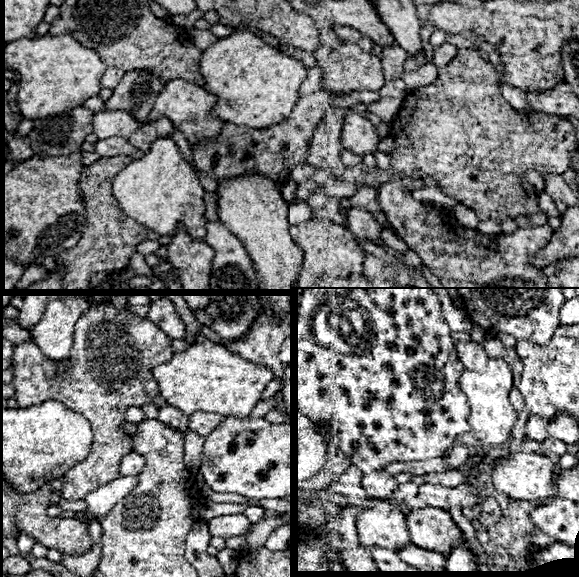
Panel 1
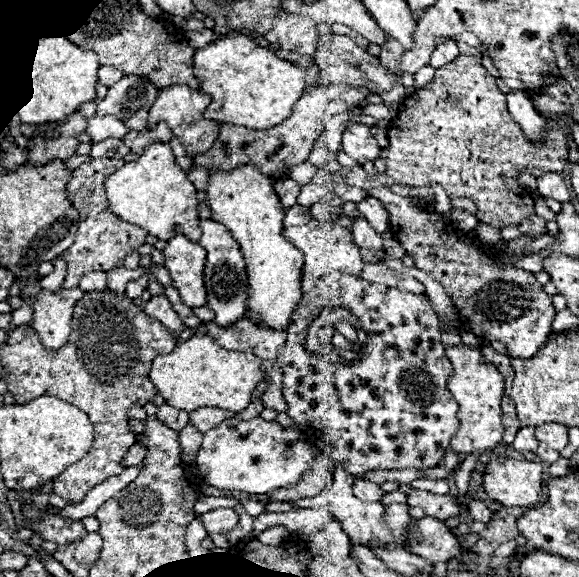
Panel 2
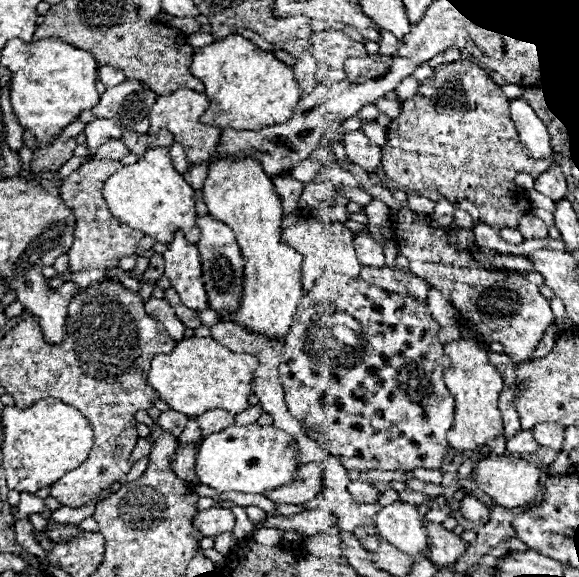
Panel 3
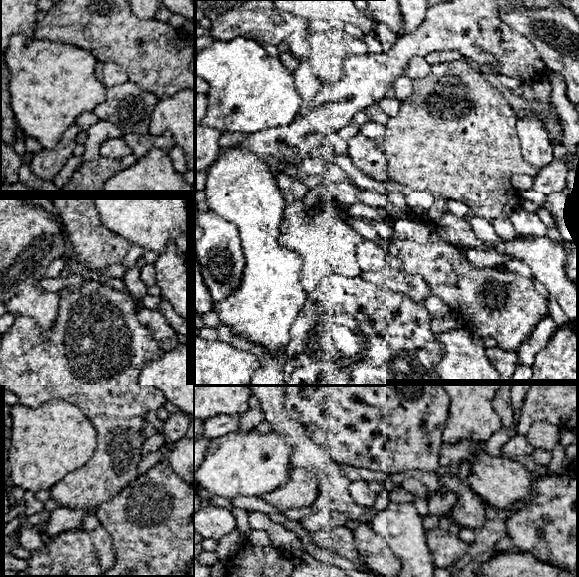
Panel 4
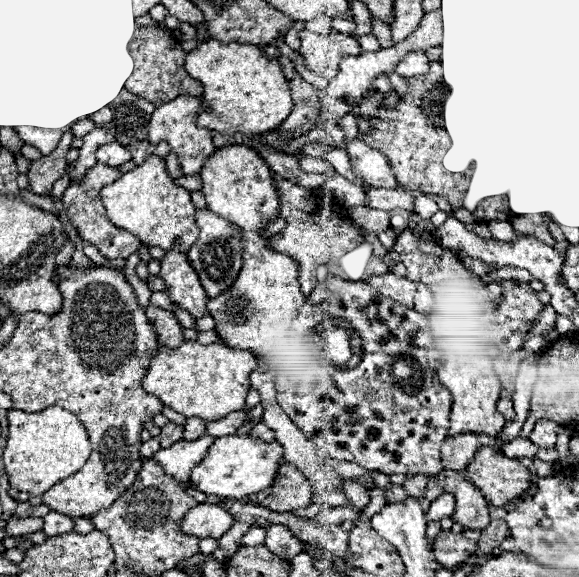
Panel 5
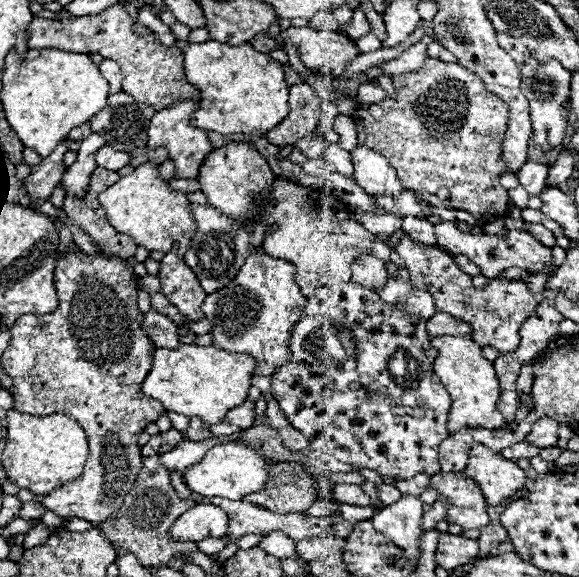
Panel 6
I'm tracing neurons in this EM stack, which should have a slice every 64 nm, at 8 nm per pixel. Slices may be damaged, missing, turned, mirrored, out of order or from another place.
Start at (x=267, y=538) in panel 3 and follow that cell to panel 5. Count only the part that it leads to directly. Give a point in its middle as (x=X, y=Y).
(x=255, y=537)

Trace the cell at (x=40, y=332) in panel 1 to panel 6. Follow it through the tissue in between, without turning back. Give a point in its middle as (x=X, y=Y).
(x=14, y=248)

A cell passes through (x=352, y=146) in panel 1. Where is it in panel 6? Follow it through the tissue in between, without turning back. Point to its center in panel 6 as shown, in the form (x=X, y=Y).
(x=374, y=174)

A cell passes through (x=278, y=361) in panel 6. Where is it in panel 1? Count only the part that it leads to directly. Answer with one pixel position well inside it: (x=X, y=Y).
(x=251, y=207)

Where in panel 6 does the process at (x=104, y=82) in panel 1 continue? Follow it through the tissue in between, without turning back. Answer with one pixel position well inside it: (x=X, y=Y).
(x=110, y=70)

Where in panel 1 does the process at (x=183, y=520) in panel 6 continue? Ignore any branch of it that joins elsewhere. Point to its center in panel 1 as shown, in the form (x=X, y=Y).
(x=225, y=527)

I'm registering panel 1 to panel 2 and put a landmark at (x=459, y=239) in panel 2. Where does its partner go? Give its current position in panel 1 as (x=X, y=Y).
(x=459, y=237)

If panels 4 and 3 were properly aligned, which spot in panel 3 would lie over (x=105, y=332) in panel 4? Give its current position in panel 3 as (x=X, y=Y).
(x=112, y=325)

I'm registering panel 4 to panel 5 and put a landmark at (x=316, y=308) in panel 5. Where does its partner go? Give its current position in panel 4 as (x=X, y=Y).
(x=318, y=307)

